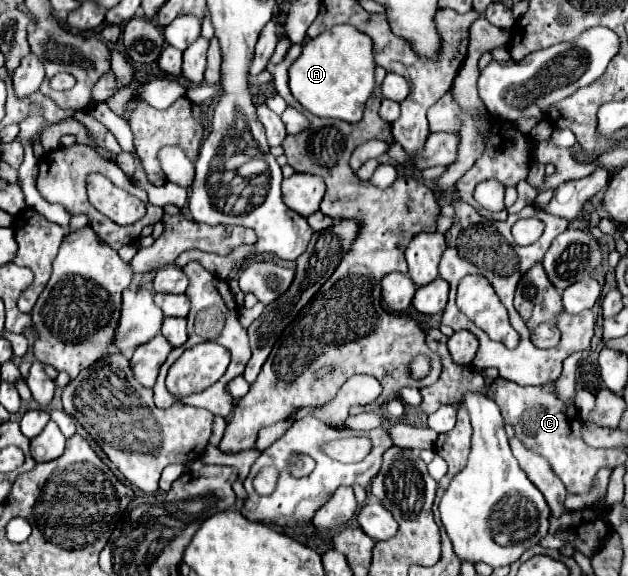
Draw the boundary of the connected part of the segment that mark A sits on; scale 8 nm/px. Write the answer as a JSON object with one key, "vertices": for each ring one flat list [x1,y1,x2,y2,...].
{"vertices":[[335,25,303,45,299,59,289,69,293,97,313,115,357,123,375,89,373,41,351,25]]}

